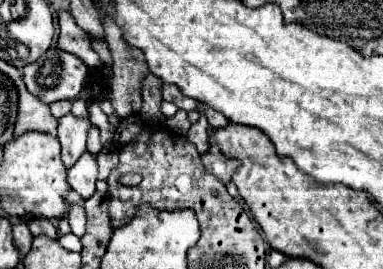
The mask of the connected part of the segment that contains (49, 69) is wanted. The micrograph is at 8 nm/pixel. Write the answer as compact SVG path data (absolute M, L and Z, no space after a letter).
M50 48L46 56L24 68L24 84L44 104L74 100L88 78L88 66L74 54Z

